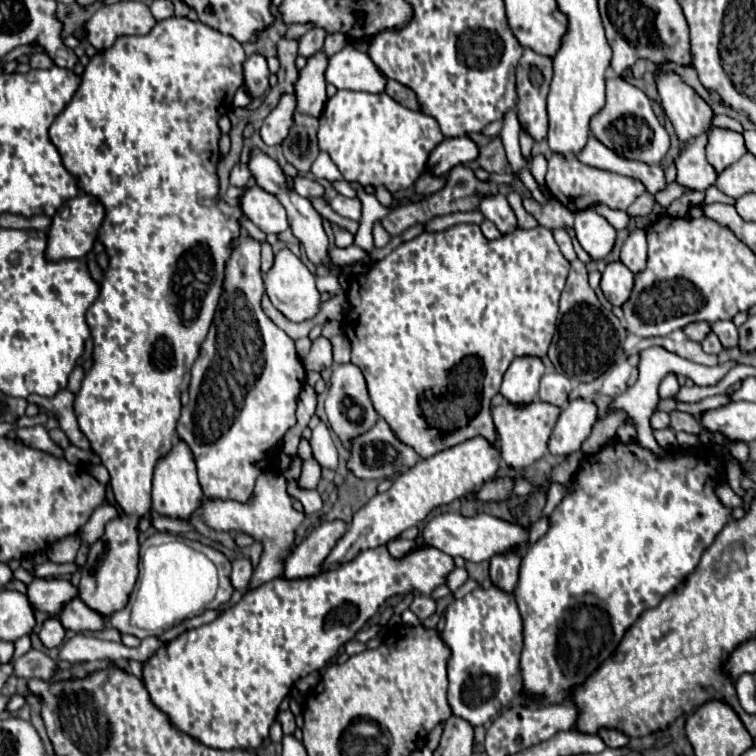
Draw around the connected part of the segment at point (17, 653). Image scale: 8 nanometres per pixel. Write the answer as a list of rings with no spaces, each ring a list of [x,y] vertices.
[[[25,635],[14,642],[15,650],[10,662],[15,662],[17,658],[24,655],[32,648],[30,636]]]

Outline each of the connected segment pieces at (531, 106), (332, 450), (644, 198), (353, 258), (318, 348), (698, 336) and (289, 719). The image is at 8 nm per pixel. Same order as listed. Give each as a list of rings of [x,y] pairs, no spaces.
[[[524,50],[524,56],[516,72],[516,92],[518,92],[518,120],[522,130],[536,142],[544,140],[548,134],[548,114],[546,96],[552,80],[552,60],[548,56],[538,56],[534,50]]]
[[[320,422],[314,430],[312,430],[312,440],[310,440],[314,458],[320,462],[320,466],[326,466],[330,470],[334,470],[338,466],[338,454],[336,454],[336,446],[330,438],[330,430],[324,422]]]
[[[644,192],[626,212],[628,212],[628,216],[632,216],[632,218],[636,218],[636,216],[648,216],[648,214],[654,210],[654,204],[656,204],[654,194]]]
[[[334,246],[330,248],[330,254],[332,254],[332,262],[336,264],[354,264],[360,260],[360,248],[358,246],[346,246],[346,248],[340,248],[340,246]]]
[[[320,336],[312,342],[312,348],[308,352],[308,356],[304,358],[304,368],[306,370],[314,370],[314,372],[322,372],[324,368],[330,368],[332,362],[332,344],[328,338]]]
[[[692,322],[692,324],[688,324],[688,326],[684,328],[684,332],[690,336],[690,340],[702,342],[702,340],[712,332],[712,328],[710,328],[708,322]]]
[[[290,710],[280,712],[278,714],[278,722],[282,724],[282,730],[284,730],[285,735],[292,735],[297,728],[295,717]]]

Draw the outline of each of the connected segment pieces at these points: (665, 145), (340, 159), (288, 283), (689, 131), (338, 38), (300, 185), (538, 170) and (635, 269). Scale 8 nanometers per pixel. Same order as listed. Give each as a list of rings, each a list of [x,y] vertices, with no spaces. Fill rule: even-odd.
[[[608,76],[606,106],[592,118],[590,130],[600,142],[604,142],[604,146],[614,150],[616,154],[630,160],[640,160],[644,164],[660,164],[670,148],[670,136],[658,122],[650,98],[620,76]]]
[[[338,90],[332,98],[328,98],[318,130],[320,150],[330,154],[344,180],[354,180],[362,186],[384,186],[392,194],[414,184],[424,170],[430,150],[442,140],[444,134],[434,118],[400,106],[384,92],[372,94]]]
[[[280,250],[274,258],[274,266],[268,274],[264,274],[266,294],[272,300],[272,304],[292,322],[304,322],[314,318],[320,312],[320,292],[316,288],[316,276],[288,250]]]
[[[658,72],[658,94],[666,116],[672,120],[682,142],[692,142],[692,138],[708,128],[712,120],[710,106],[676,74]]]
[[[334,32],[334,34],[328,34],[326,36],[326,42],[324,42],[324,52],[328,56],[340,52],[344,46],[348,44],[348,36],[344,32]]]
[[[304,176],[294,178],[294,190],[296,190],[296,194],[300,194],[304,198],[324,196],[324,186],[318,184],[316,180],[310,180],[310,178],[304,178]]]
[[[534,156],[532,164],[530,164],[530,172],[536,178],[536,182],[540,186],[544,186],[544,174],[546,174],[546,160],[542,156]]]
[[[634,230],[628,236],[628,240],[624,242],[620,260],[632,274],[638,274],[638,272],[646,270],[646,264],[648,264],[648,242],[646,242],[646,232],[644,230]]]

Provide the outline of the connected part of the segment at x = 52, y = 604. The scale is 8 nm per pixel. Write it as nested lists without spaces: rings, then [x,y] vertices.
[[[36,578],[32,584],[28,584],[26,594],[28,594],[34,610],[56,616],[62,612],[62,608],[70,600],[78,598],[78,588],[72,582],[60,580],[60,578],[52,578],[52,580]]]

